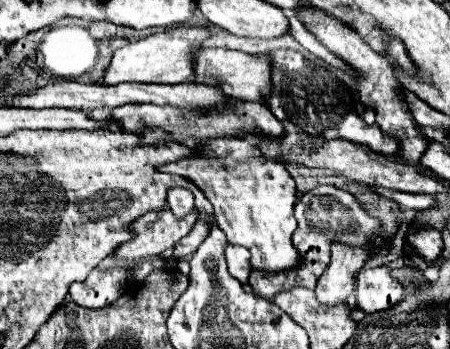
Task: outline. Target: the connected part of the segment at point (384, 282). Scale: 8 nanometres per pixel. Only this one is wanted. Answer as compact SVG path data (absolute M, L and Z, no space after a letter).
M365 267L357 275L357 293L359 309L365 313L377 313L387 311L389 307L399 303L405 293L405 287L391 275L389 267Z

